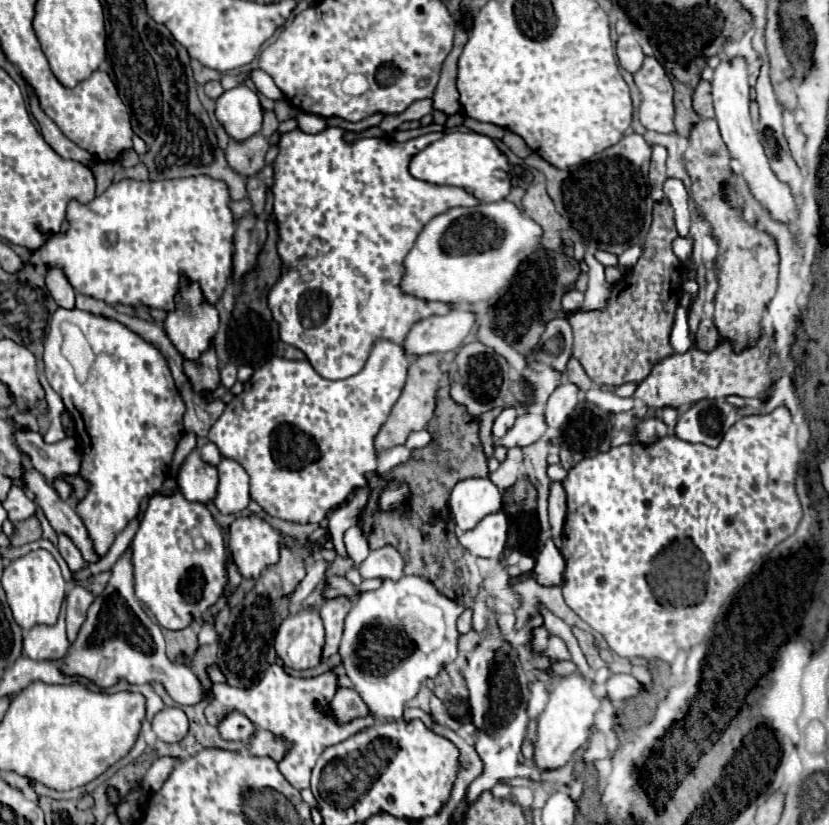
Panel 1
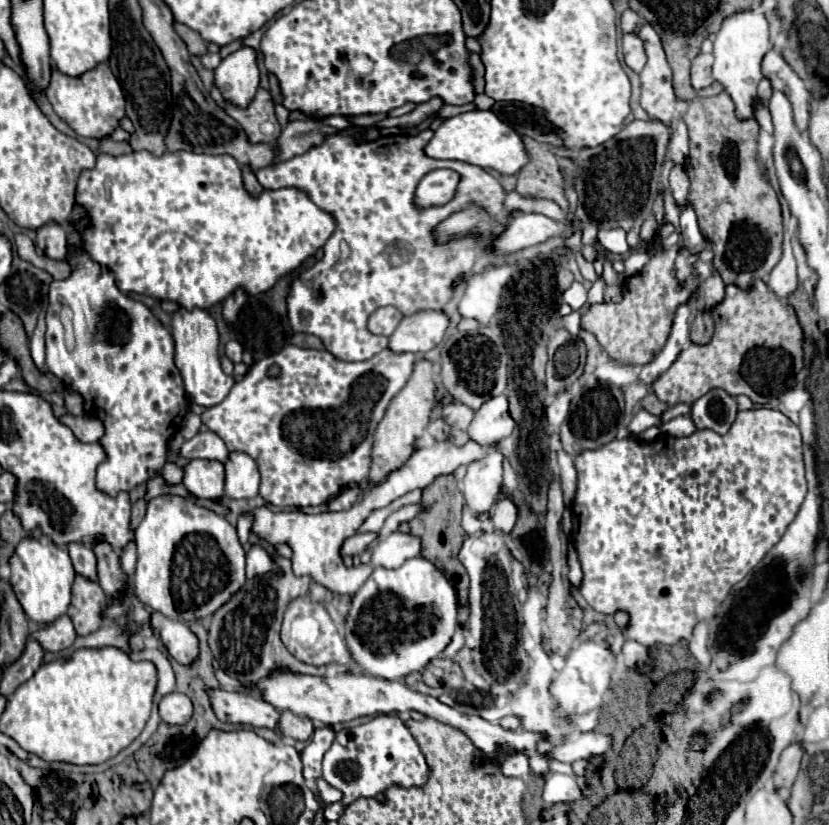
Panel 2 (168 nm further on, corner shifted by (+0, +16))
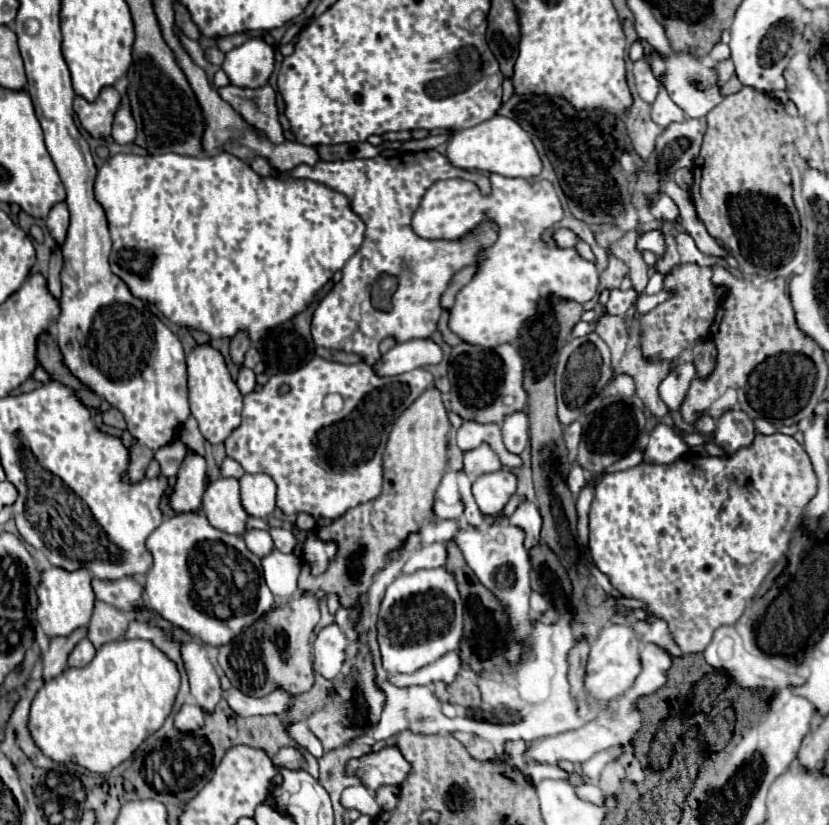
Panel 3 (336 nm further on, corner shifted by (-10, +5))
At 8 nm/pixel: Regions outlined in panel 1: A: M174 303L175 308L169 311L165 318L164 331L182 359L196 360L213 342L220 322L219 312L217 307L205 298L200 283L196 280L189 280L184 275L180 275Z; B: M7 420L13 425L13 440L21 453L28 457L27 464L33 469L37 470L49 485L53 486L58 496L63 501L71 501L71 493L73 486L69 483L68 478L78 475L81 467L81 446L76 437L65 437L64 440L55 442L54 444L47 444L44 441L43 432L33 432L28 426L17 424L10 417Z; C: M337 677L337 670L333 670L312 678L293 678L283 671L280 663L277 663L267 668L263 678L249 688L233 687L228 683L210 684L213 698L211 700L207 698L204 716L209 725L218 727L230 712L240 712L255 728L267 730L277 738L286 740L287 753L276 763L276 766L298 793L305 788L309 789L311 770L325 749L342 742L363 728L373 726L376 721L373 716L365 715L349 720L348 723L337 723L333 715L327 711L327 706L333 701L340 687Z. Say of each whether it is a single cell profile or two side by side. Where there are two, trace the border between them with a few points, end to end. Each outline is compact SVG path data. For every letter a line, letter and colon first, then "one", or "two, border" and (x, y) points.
A: one
B: one
C: one

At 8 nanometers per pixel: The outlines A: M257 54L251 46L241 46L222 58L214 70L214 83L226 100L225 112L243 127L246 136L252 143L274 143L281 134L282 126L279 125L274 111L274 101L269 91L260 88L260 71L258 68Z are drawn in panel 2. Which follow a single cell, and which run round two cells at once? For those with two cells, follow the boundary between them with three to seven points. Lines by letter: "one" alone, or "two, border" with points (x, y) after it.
A: two, border (259, 86), (246, 106), (241, 107), (229, 100), (226, 101)

